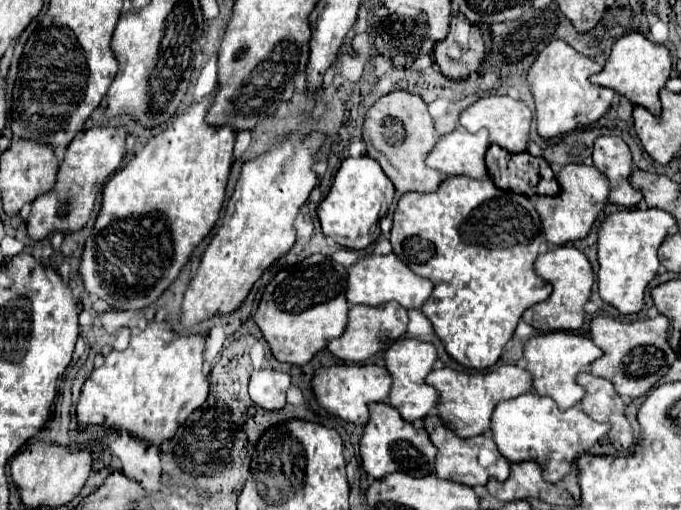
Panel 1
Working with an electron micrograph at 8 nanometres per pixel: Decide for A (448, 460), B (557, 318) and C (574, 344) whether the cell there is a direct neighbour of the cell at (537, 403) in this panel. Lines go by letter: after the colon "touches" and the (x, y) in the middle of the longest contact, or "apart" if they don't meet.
A: touches (497, 448)
B: apart
C: touches (553, 401)

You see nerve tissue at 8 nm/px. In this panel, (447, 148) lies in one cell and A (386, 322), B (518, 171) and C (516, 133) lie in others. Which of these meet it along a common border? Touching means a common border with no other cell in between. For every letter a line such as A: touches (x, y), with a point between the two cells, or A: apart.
A: apart
B: touches (484, 161)
C: touches (479, 130)

